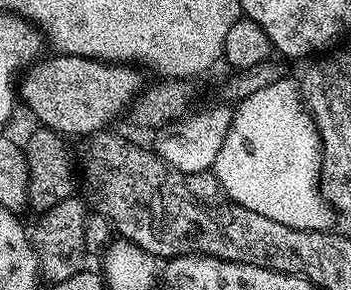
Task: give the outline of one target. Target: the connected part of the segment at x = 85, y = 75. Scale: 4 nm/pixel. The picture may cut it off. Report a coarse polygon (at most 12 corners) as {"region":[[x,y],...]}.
{"region":[[55,54],[16,95],[41,126],[89,137],[144,90],[128,63]]}

